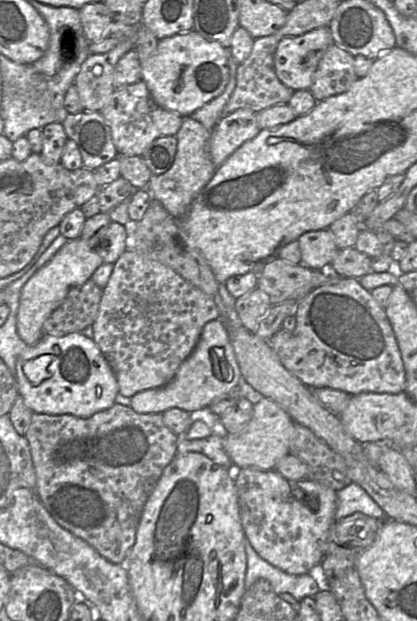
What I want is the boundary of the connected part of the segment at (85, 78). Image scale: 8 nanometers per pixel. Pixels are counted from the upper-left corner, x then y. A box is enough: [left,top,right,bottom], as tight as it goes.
[73,40,135,112]

